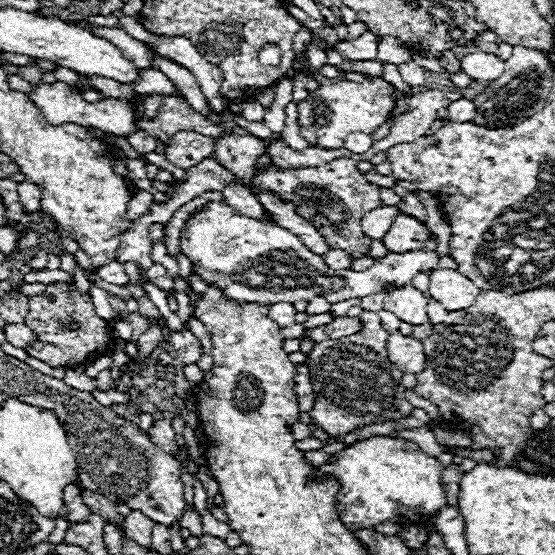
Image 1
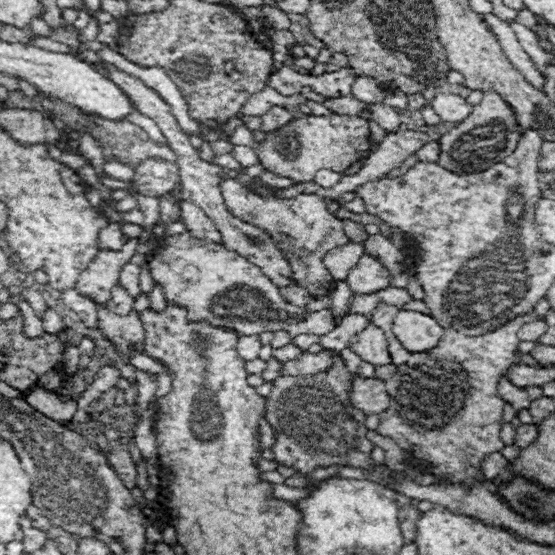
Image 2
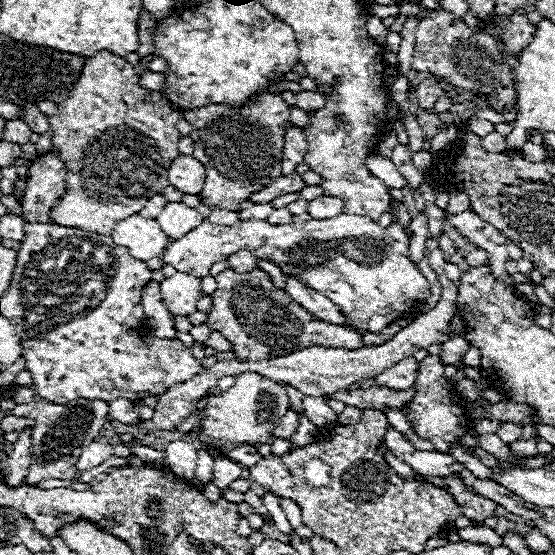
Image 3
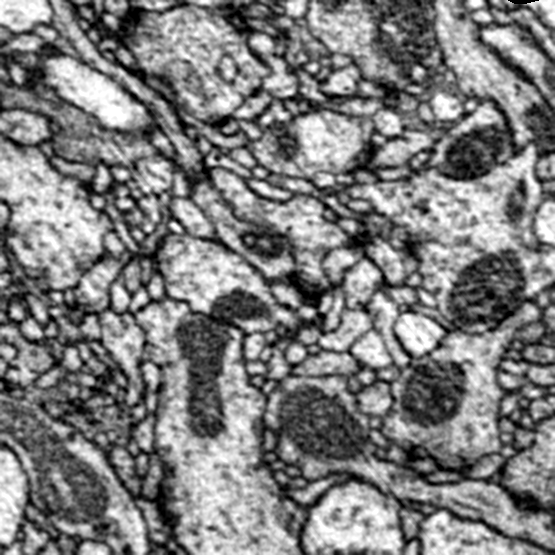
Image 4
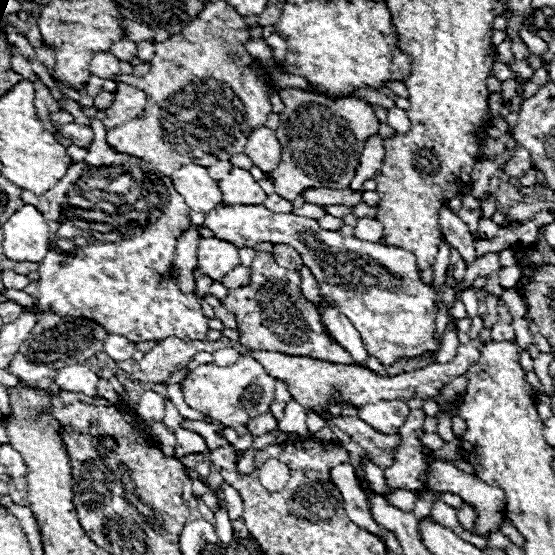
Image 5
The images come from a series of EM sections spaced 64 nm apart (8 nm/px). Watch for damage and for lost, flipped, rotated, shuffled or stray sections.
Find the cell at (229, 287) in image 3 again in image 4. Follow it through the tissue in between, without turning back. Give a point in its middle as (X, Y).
(302, 221)

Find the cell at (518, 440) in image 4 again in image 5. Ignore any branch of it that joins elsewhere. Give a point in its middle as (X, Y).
(124, 48)

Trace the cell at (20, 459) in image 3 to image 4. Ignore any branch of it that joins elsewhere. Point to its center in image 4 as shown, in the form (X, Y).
(474, 239)

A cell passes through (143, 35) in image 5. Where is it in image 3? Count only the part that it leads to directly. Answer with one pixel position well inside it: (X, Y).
(8, 110)

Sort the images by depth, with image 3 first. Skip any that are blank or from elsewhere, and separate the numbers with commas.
3, 5, 1, 2, 4

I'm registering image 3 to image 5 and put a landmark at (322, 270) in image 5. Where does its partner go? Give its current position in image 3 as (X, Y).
(286, 263)

